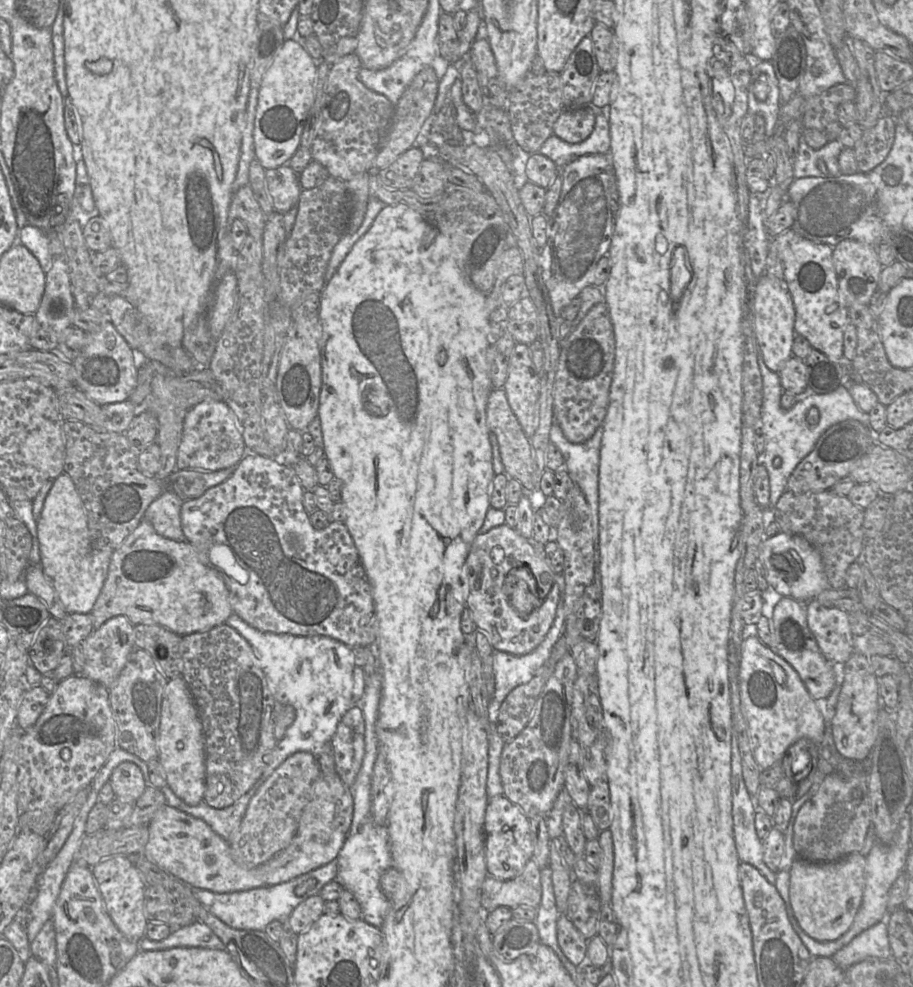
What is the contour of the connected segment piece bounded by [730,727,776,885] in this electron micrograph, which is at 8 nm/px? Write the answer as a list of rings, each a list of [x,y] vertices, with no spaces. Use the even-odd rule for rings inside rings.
[[[734,727],[731,740],[730,786],[733,833],[738,858],[740,862],[756,867],[771,884],[775,885],[776,874],[765,864],[763,841],[756,832],[755,817],[758,807],[755,798],[750,795],[745,785],[738,736]]]

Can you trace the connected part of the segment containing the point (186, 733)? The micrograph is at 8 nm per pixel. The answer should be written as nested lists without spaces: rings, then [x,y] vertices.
[[[181,676],[169,679],[164,689],[158,751],[158,761],[165,770],[167,785],[173,793],[191,806],[204,800],[206,769],[203,727],[191,692]]]

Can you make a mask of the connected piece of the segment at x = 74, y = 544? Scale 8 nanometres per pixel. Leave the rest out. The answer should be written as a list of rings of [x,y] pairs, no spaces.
[[[65,472],[55,479],[45,499],[37,532],[42,570],[65,610],[68,614],[91,613],[107,578],[114,550],[96,547],[88,529],[82,499]]]

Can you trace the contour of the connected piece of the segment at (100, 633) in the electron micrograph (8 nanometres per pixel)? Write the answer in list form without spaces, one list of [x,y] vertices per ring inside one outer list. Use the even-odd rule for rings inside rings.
[[[123,615],[110,618],[94,629],[85,641],[85,666],[82,675],[101,683],[108,689],[124,668],[134,646],[134,625]]]

